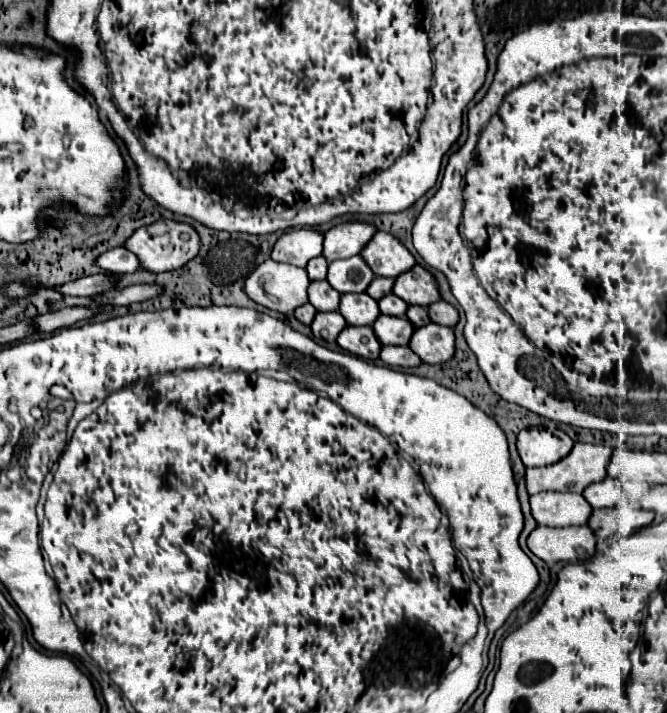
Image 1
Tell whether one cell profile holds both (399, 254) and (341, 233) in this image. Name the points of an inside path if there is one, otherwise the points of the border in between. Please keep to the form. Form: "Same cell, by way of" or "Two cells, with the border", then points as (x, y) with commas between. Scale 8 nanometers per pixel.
Two cells, with the border (361, 255), (361, 253), (364, 251), (364, 248), (367, 245), (369, 245), (369, 243), (372, 241), (373, 235), (376, 235), (376, 232), (379, 231)

